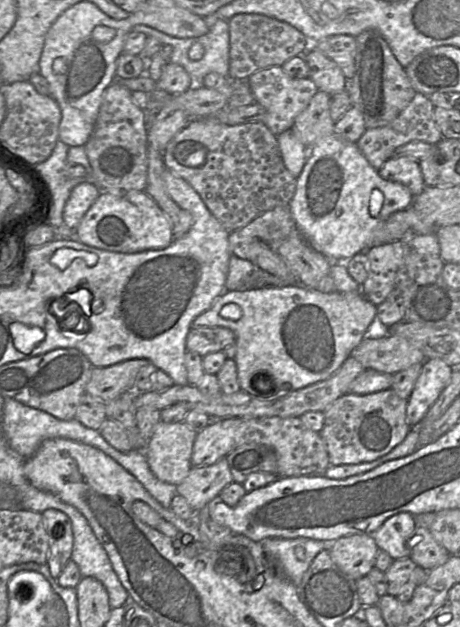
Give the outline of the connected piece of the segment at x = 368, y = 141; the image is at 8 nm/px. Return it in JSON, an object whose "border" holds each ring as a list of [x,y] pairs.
{"border":[[[416,92],[409,105],[388,125],[369,128],[363,133],[356,145],[368,163],[377,171],[393,156],[396,148],[411,141],[421,141],[434,145],[441,140],[442,134],[434,120],[434,105],[428,96]]]}

